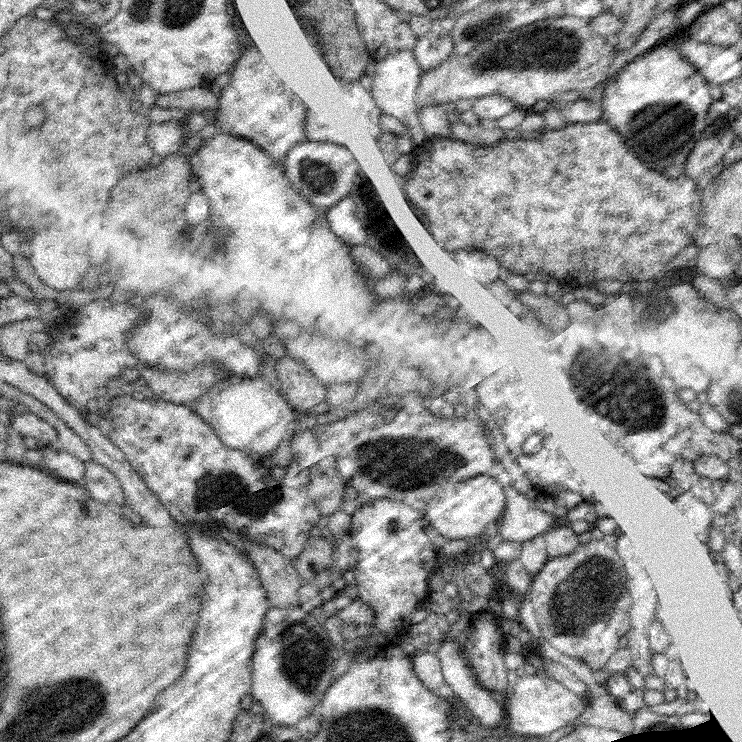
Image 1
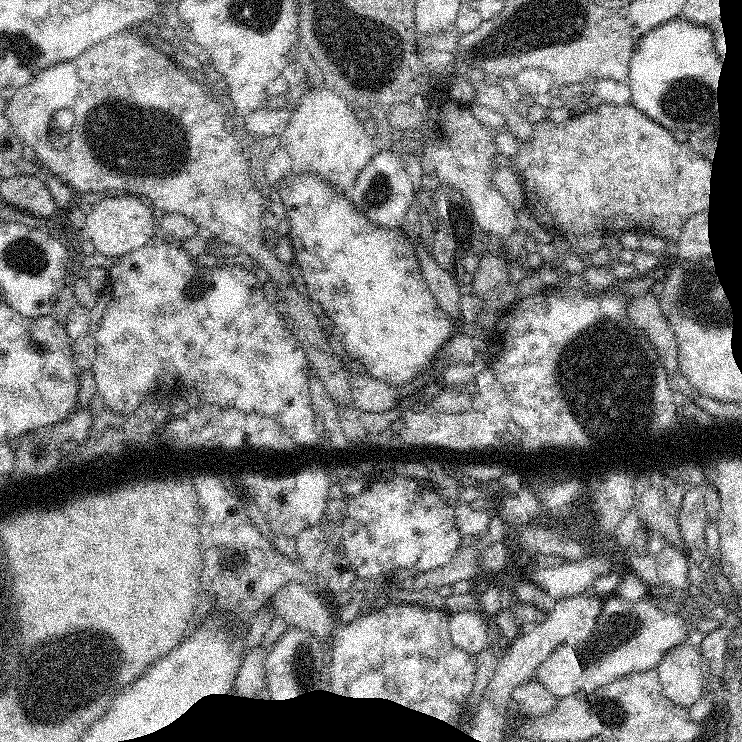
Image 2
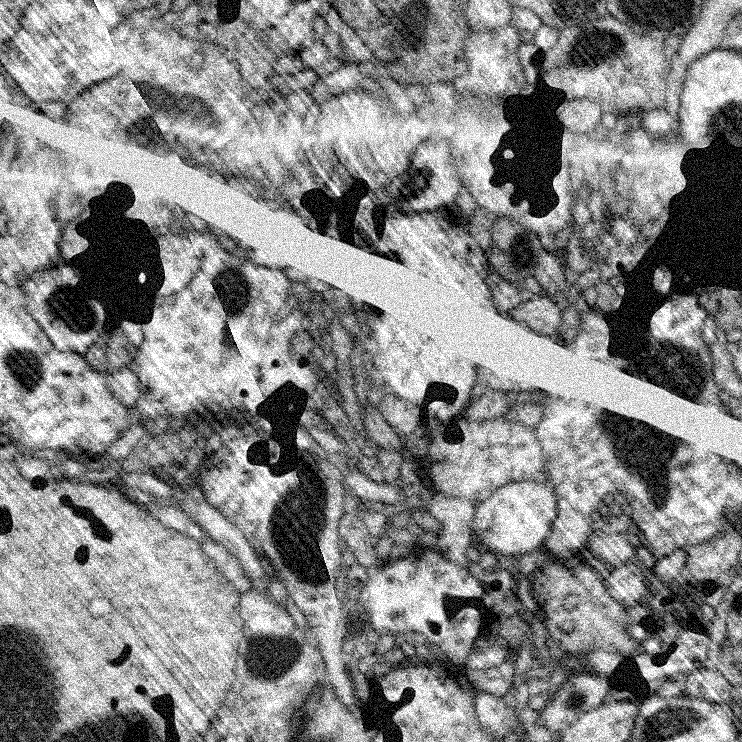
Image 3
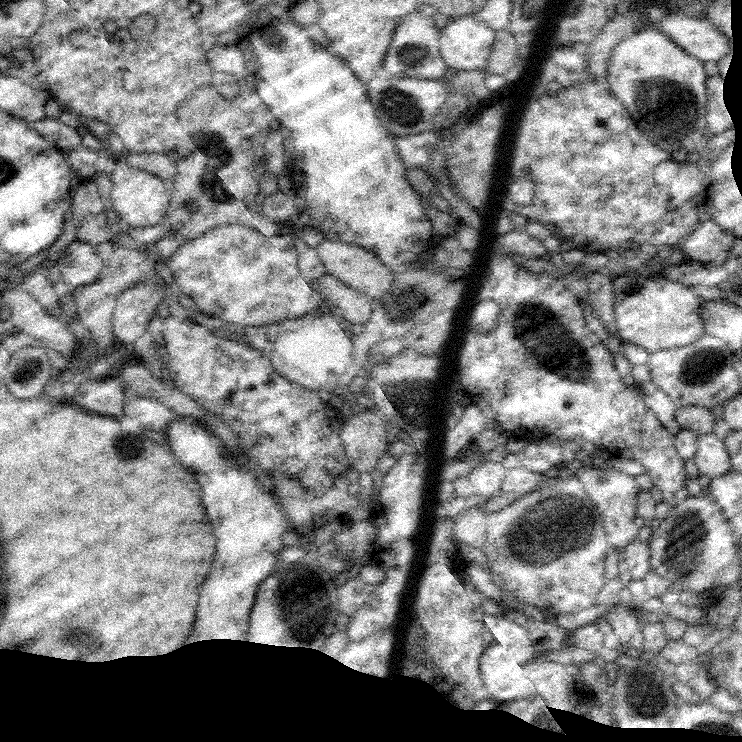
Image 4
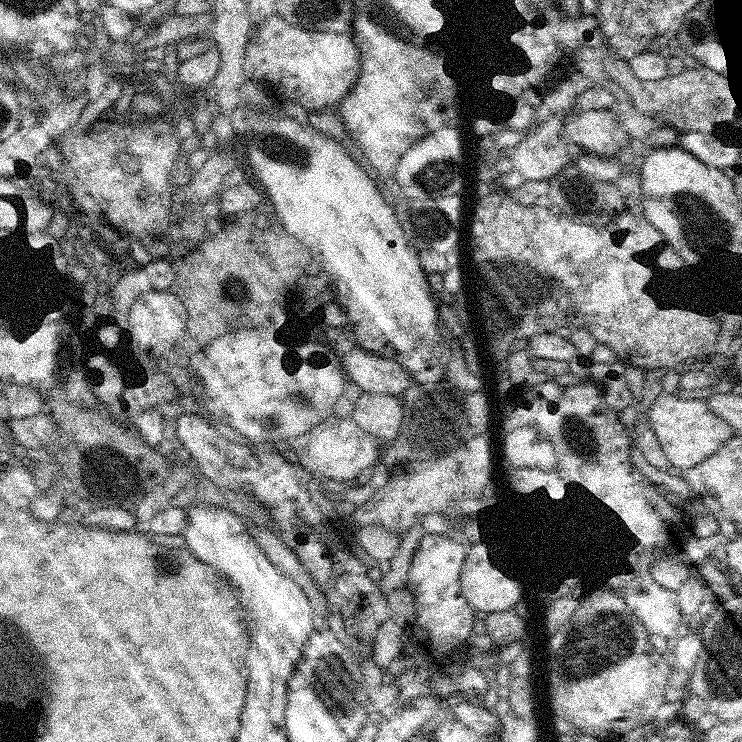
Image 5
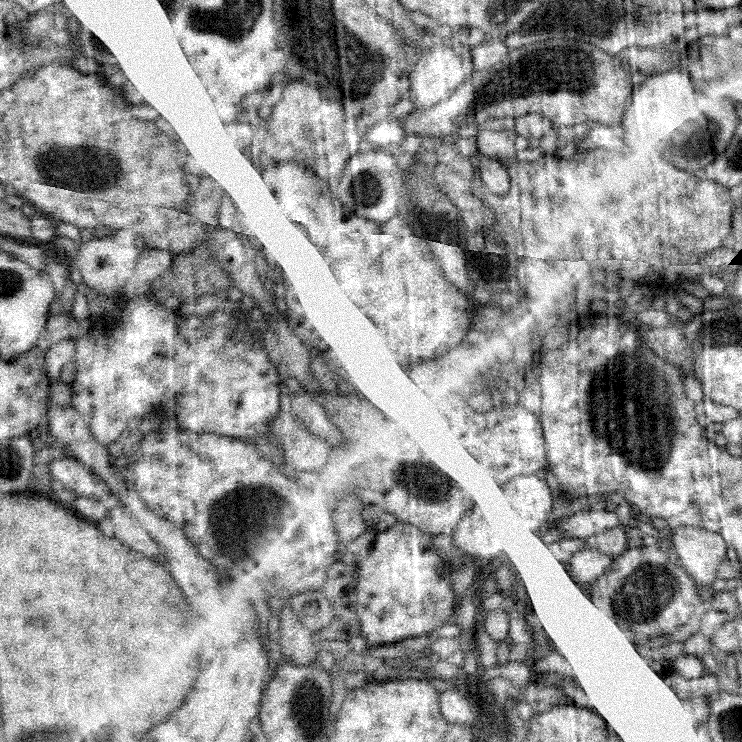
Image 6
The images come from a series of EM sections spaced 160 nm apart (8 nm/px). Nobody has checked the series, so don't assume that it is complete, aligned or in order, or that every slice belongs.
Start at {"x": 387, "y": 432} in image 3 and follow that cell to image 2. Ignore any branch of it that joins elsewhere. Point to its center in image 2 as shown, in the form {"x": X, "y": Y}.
{"x": 121, "y": 117}

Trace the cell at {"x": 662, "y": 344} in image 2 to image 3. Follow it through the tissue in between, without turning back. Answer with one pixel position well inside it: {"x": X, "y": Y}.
{"x": 725, "y": 375}

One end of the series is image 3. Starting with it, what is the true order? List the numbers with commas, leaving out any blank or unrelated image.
3, 2, 6, 1, 4, 5

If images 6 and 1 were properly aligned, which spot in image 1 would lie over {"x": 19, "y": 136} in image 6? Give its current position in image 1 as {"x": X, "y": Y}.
{"x": 9, "y": 97}

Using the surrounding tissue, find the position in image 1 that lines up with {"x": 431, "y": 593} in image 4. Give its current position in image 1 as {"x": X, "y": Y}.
{"x": 469, "y": 632}

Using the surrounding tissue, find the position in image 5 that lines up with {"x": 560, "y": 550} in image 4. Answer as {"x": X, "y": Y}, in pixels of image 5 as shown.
{"x": 610, "y": 665}

